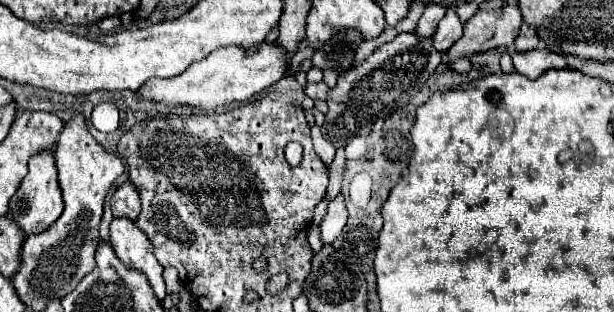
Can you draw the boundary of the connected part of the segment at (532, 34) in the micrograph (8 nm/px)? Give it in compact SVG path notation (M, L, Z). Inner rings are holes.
M522 23L520 35L514 41L514 51L530 51L530 49L534 49L538 45L540 45L540 39L536 37L536 31L532 27L528 27L528 25Z

